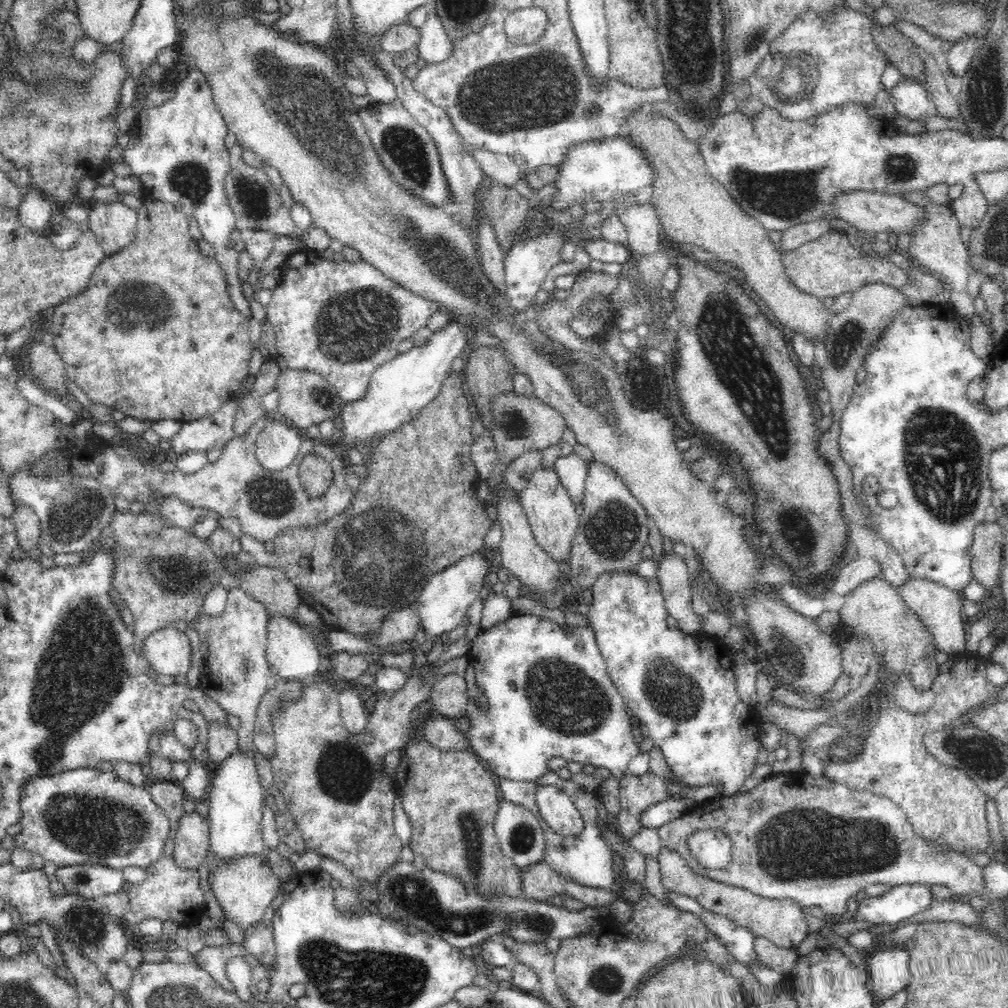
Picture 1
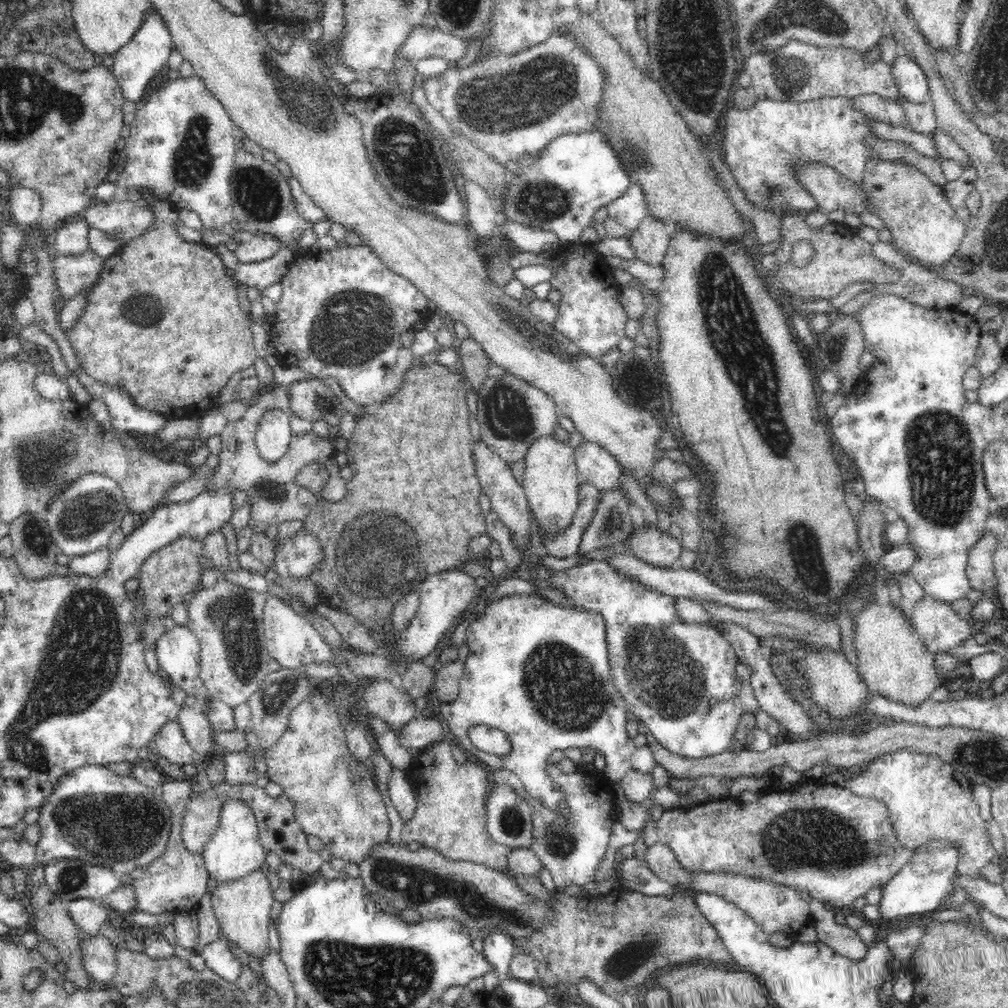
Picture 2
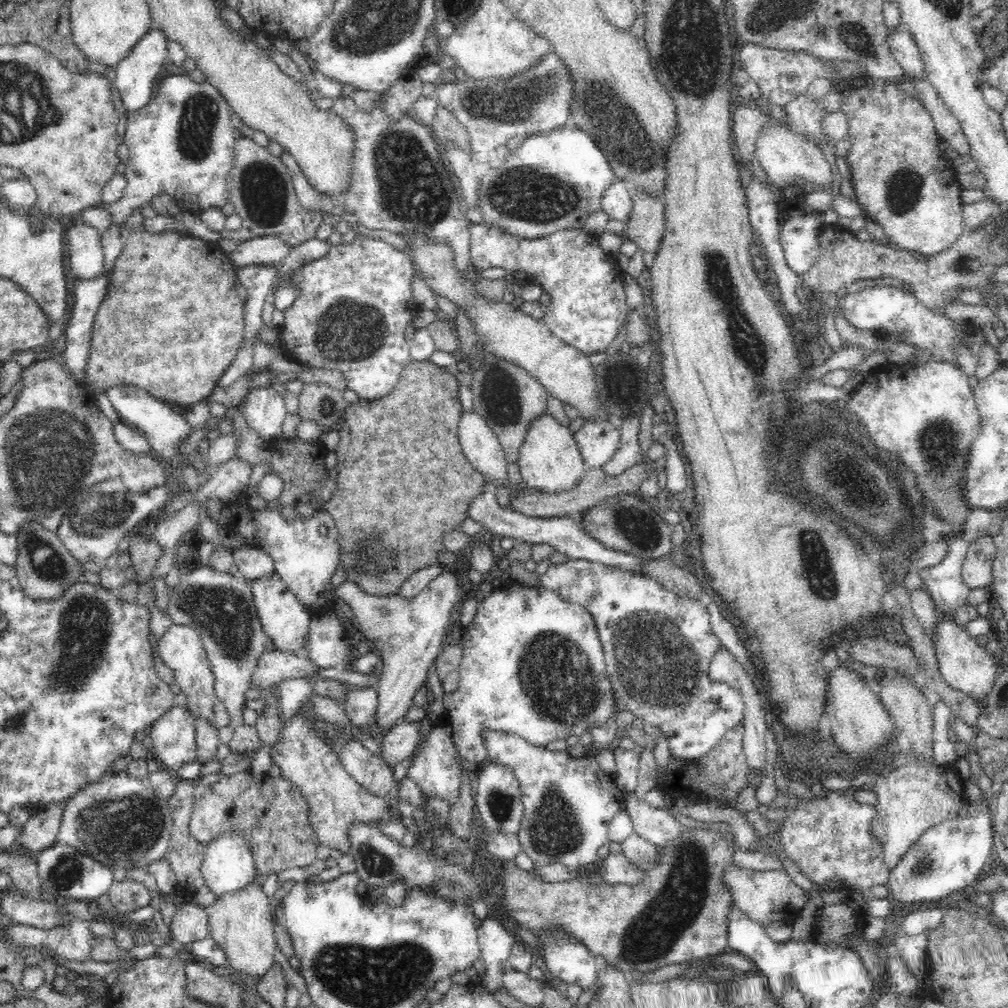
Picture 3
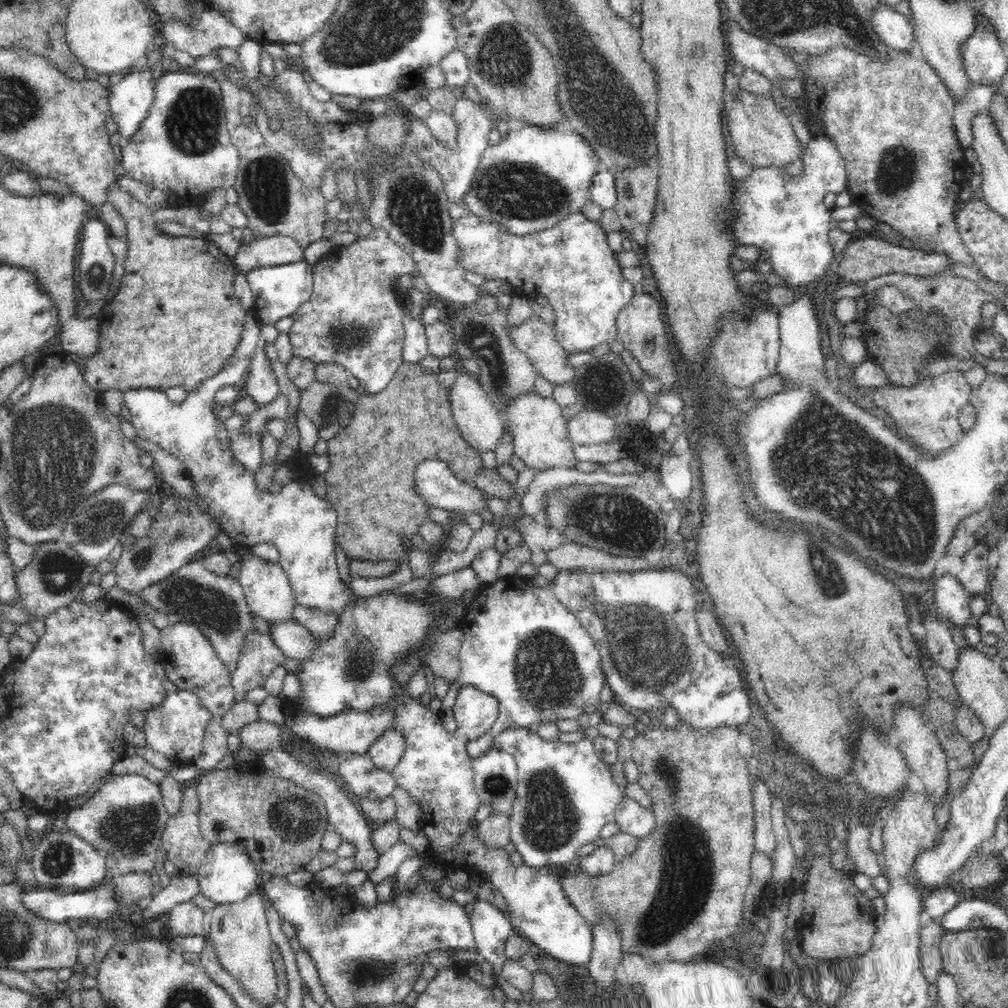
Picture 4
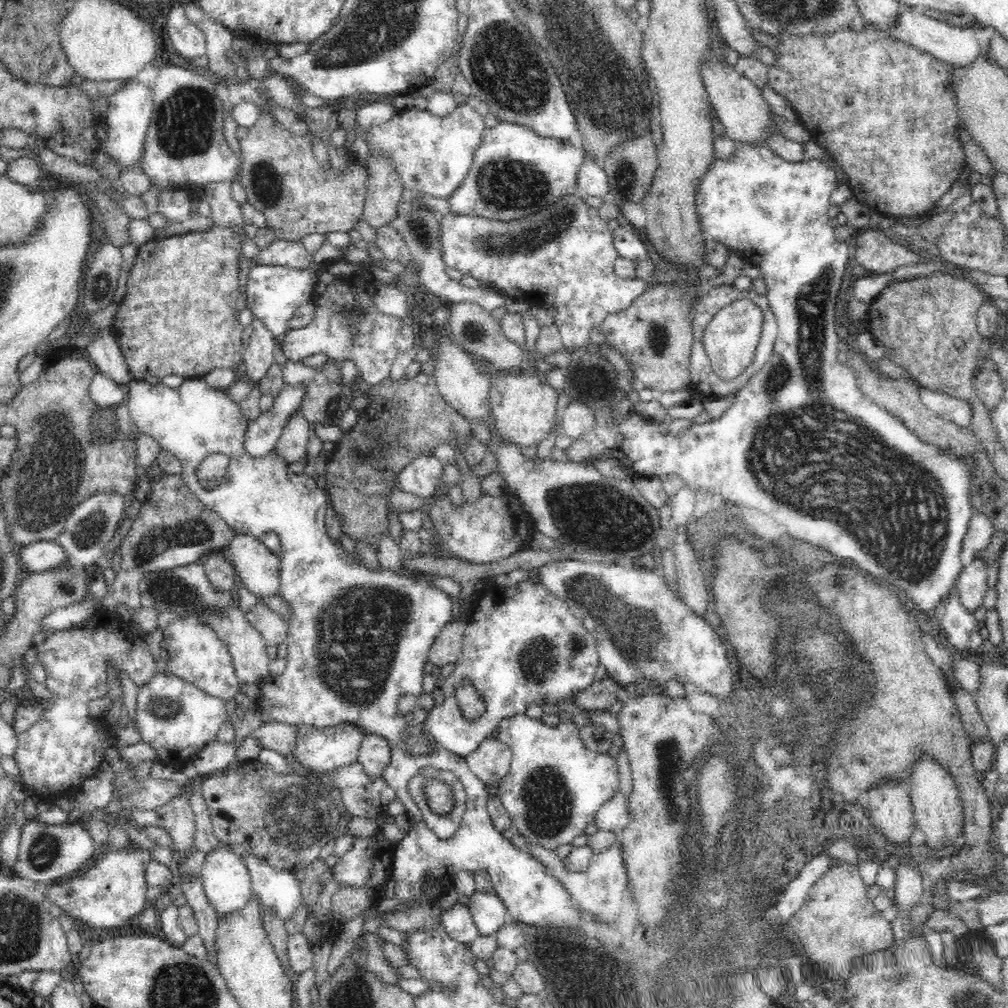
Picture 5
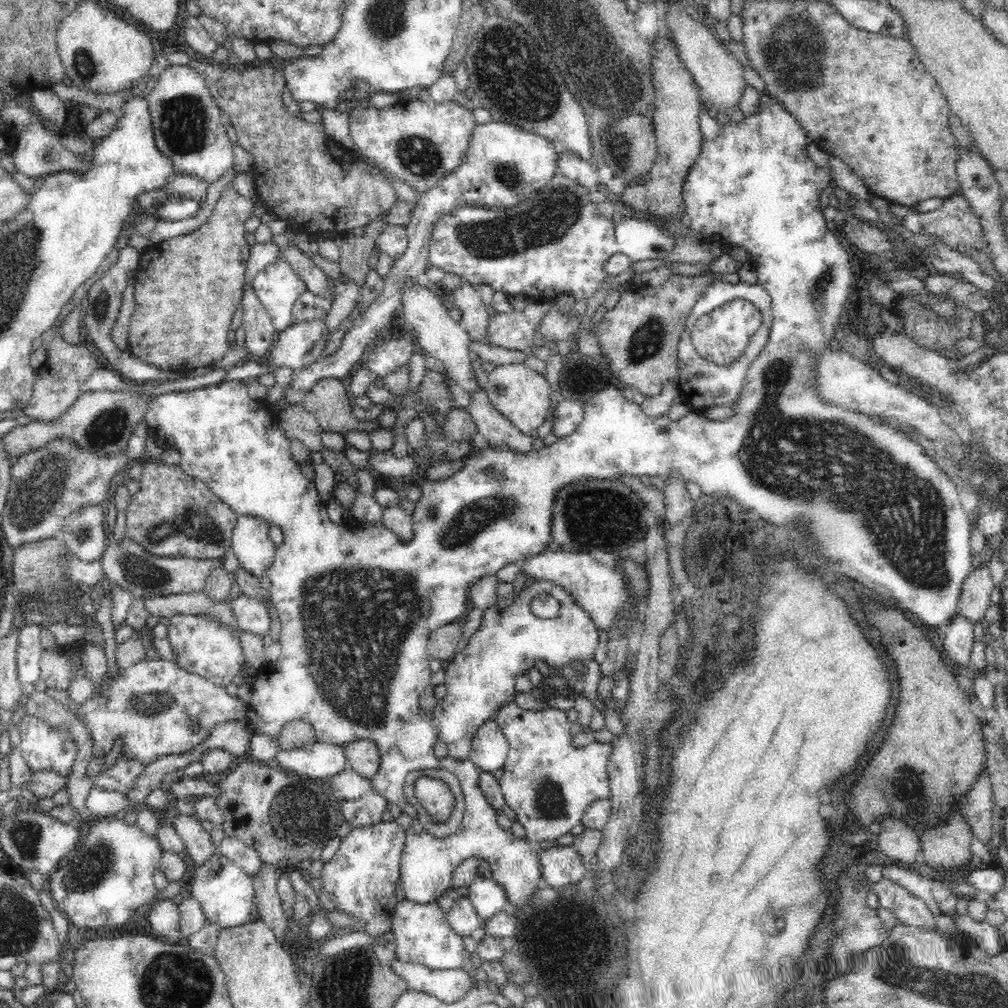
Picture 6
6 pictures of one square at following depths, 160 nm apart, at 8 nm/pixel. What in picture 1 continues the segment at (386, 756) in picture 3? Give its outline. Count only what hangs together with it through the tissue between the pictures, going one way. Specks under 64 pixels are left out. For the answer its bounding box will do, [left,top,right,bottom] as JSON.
[422,714,470,750]

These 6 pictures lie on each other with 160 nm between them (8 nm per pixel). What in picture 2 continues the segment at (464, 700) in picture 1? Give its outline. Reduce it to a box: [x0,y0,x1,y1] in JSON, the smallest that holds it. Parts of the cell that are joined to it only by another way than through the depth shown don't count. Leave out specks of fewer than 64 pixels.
[431,659,464,703]

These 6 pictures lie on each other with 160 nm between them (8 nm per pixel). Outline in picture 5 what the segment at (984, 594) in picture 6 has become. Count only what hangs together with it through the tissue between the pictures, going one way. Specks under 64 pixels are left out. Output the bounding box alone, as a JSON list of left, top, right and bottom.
[955,555,988,614]

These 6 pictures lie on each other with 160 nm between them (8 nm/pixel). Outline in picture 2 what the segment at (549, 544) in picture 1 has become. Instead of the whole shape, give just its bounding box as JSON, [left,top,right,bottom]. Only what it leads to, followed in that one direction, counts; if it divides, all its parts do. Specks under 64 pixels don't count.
[521,434,581,538]

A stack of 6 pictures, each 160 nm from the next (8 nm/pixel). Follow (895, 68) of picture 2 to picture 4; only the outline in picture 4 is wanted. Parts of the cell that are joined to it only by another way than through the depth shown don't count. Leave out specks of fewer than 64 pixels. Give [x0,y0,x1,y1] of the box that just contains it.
[871,2,913,50]

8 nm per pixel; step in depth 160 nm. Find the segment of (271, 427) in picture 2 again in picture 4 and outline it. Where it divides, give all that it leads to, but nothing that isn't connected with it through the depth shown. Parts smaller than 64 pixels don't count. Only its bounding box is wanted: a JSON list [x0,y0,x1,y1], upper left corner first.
[245,342,281,408]

